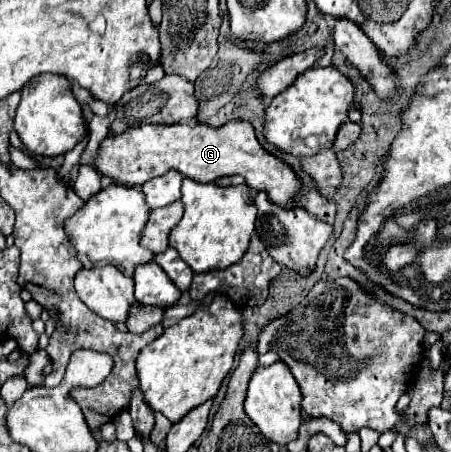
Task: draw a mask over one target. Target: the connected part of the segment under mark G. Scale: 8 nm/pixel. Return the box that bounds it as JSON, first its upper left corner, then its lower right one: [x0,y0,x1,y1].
[93,120,303,208]

